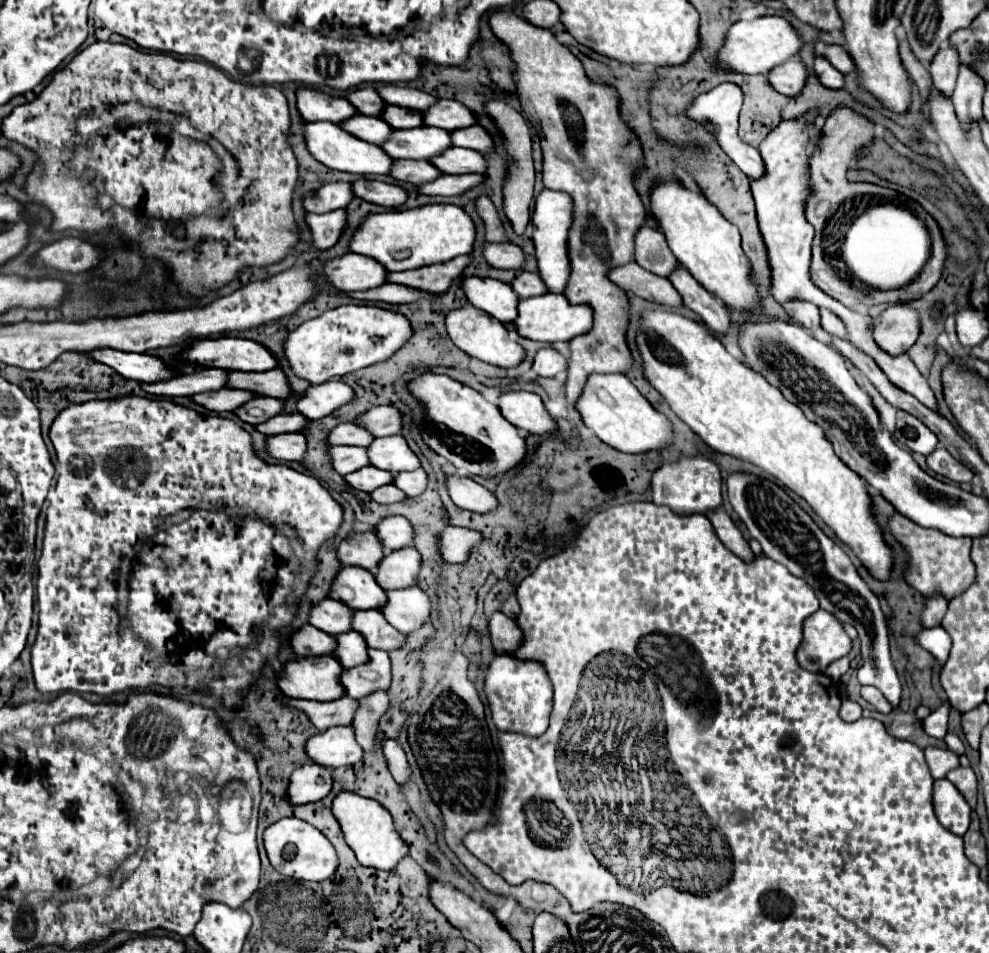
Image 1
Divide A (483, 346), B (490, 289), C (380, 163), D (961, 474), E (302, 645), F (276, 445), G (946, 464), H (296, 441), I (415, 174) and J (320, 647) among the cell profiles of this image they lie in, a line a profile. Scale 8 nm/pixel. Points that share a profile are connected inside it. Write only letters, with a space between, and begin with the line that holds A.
A
B
C
D G
E J
F H
I

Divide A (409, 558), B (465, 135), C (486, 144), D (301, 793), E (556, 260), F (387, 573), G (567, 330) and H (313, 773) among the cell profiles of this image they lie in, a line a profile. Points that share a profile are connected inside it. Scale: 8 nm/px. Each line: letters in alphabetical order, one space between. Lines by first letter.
A F
B C
D H
E
G

